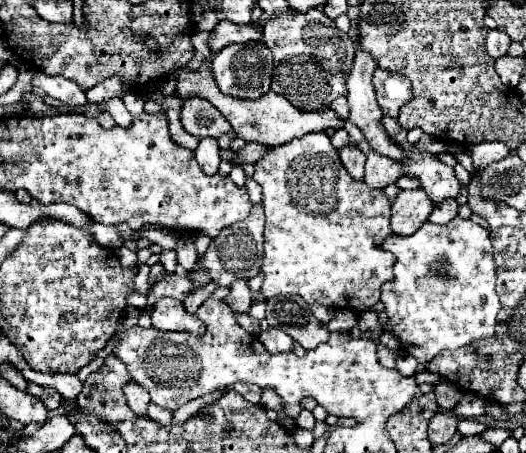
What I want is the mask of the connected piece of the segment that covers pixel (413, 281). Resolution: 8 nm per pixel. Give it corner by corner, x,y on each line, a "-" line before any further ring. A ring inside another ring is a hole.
455,217
447,225
433,225
427,221
409,237
387,237
383,241
383,249
391,251
397,259
393,265
393,279
381,287
381,301
391,323
391,333
399,339
401,347
419,363
431,361
445,349
459,349
475,339
495,335
501,303
495,293
495,263
487,229
473,223
471,219
461,217

